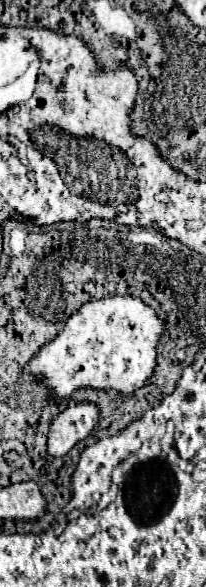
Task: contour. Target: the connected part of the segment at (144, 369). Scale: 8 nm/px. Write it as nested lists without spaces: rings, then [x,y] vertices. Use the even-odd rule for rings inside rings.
[[[133,294],[91,300],[67,318],[63,332],[49,344],[43,344],[23,372],[31,374],[35,384],[43,384],[49,390],[47,400],[51,404],[69,402],[79,388],[115,390],[121,396],[133,396],[151,382],[163,332],[165,318]]]

